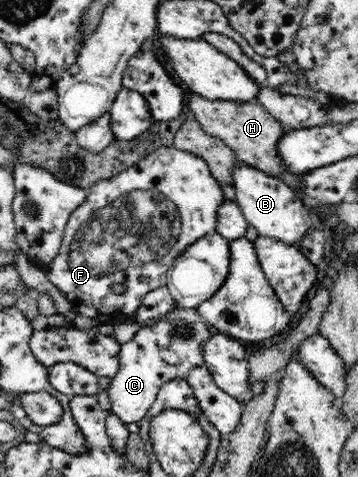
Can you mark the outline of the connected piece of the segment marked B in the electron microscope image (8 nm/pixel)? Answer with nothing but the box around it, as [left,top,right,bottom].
[234,162,317,246]

